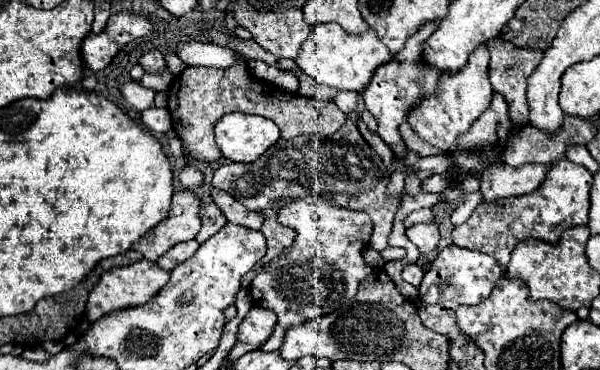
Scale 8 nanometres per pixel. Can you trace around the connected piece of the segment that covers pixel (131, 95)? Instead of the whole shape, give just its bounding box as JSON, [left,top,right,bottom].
[120,82,156,110]

